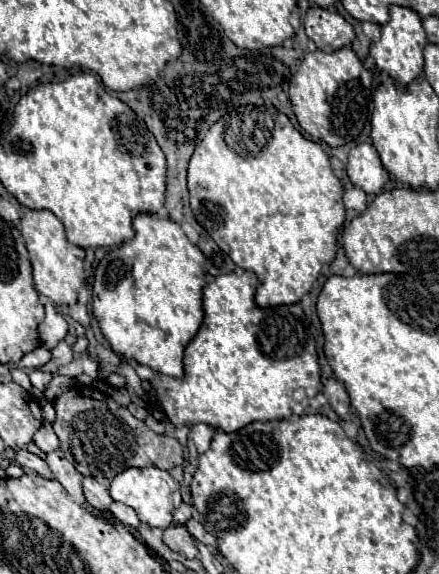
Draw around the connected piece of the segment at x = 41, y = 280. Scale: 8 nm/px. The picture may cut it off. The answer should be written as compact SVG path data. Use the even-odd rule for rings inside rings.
M46 209L24 211L22 237L30 253L30 263L34 269L34 283L38 293L46 295L56 305L74 305L78 299L78 291L84 287L84 249L68 243L62 221Z

